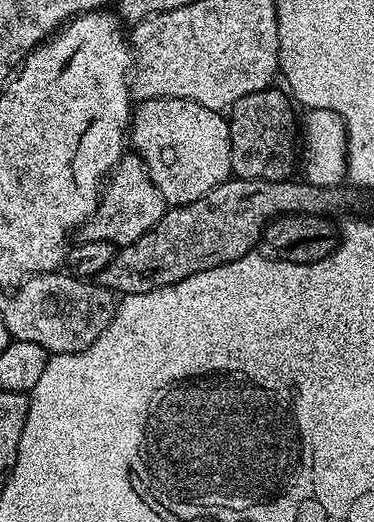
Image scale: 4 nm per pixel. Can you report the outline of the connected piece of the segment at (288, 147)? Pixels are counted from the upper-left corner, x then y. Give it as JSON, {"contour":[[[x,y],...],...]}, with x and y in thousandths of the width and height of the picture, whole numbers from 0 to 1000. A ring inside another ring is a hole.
{"contour":[[[730,172],[671,178],[626,197],[618,207],[610,222],[618,316],[620,333],[631,341],[703,347],[786,341],[789,322],[799,312],[799,228],[783,222],[786,199],[775,184],[759,172]]]}

